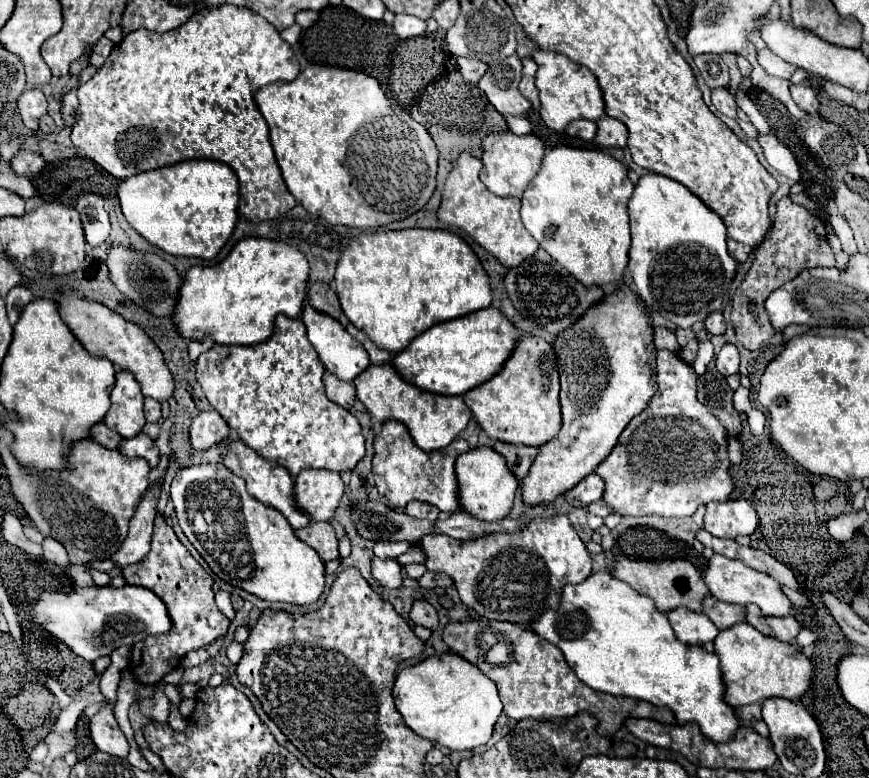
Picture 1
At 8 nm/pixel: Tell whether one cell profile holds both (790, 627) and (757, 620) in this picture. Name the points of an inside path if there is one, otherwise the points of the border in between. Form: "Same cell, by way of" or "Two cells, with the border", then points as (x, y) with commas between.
Two cells, with the border (766, 617), (767, 624), (771, 627), (771, 630), (774, 632), (774, 637)

